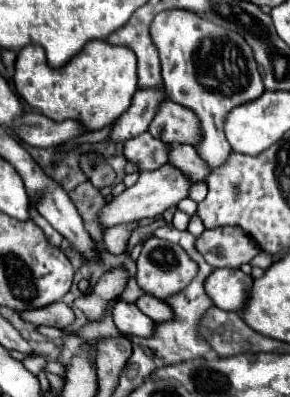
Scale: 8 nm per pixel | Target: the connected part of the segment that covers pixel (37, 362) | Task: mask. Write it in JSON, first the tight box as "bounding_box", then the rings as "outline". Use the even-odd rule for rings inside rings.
{"bounding_box":[22,356,48,376],"outline":[[[35,356],[25,358],[22,362],[24,363],[26,369],[31,370],[31,373],[34,373],[34,375],[38,376],[48,361],[45,357]]]}

